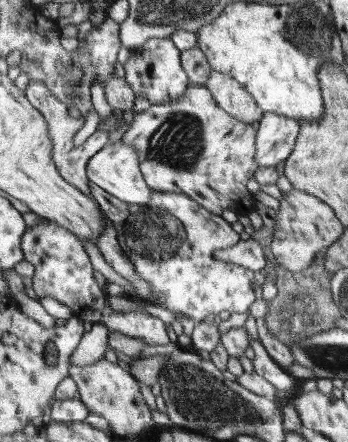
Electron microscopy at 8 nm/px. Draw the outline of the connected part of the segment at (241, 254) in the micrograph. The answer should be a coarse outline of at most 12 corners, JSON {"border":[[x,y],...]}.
{"border":[[248,237],[221,250],[220,260],[259,274],[269,267],[263,245]]}

